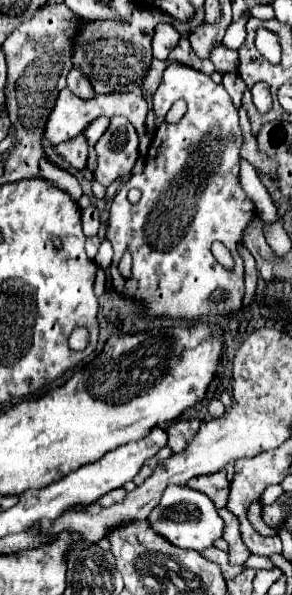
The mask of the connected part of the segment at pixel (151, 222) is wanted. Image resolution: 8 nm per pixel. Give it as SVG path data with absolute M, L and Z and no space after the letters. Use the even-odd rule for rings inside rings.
M168 66L164 72L162 84L156 90L152 98L152 106L158 118L164 118L172 104L182 98L188 108L186 114L176 122L170 124L164 120L164 124L158 126L154 132L150 150L146 154L146 166L142 174L130 176L130 180L118 190L110 204L110 218L106 228L106 240L112 242L114 248L114 260L110 266L110 280L112 286L122 292L126 298L136 300L146 308L146 312L140 316L144 320L214 320L218 316L226 316L230 312L240 310L242 296L244 294L244 262L238 254L238 242L244 236L244 230L252 222L252 216L256 212L254 202L246 196L246 192L240 186L240 148L244 144L244 136L238 124L238 110L234 108L228 92L224 86L218 86L212 82L210 76L200 74L198 70L188 70L186 66ZM130 188L138 188L142 192L142 198L136 204L130 204L126 194ZM220 240L230 254L234 256L234 270L224 270L216 258L210 252L212 242ZM124 252L132 254L134 266L132 266L132 278L124 280L118 272L118 262ZM214 288L226 288L230 290L228 298L220 304L214 304L210 300L210 294Z

